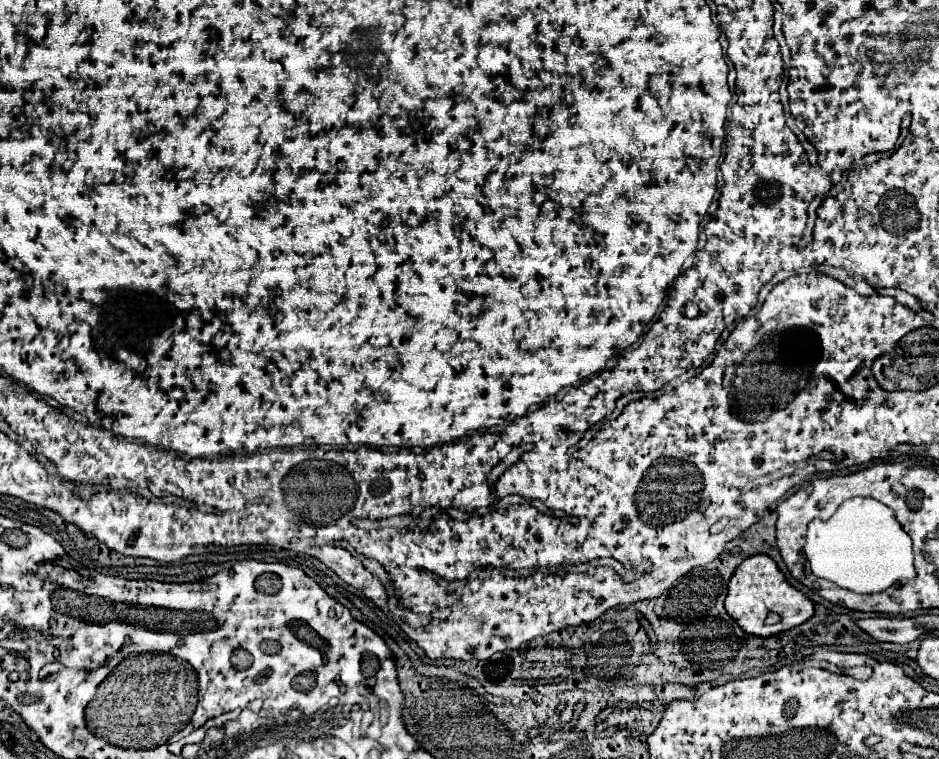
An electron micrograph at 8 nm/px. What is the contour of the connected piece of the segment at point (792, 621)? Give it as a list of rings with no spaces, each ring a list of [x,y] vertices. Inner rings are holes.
[[[754,554],[734,570],[724,604],[726,612],[742,626],[742,630],[754,636],[774,636],[786,632],[794,626],[800,626],[814,614],[814,604],[800,590],[786,582],[776,562],[766,554]],[[770,612],[776,612],[780,616],[778,624],[766,624],[766,616]]]

